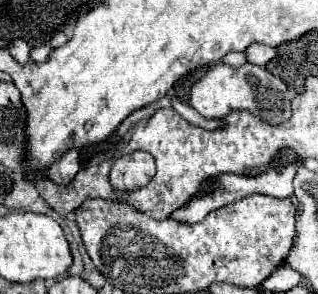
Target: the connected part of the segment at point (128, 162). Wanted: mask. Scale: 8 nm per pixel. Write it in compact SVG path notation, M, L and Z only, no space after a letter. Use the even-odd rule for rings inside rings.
M132 152L118 158L110 172L110 182L118 190L142 188L154 176L154 158L146 152Z

